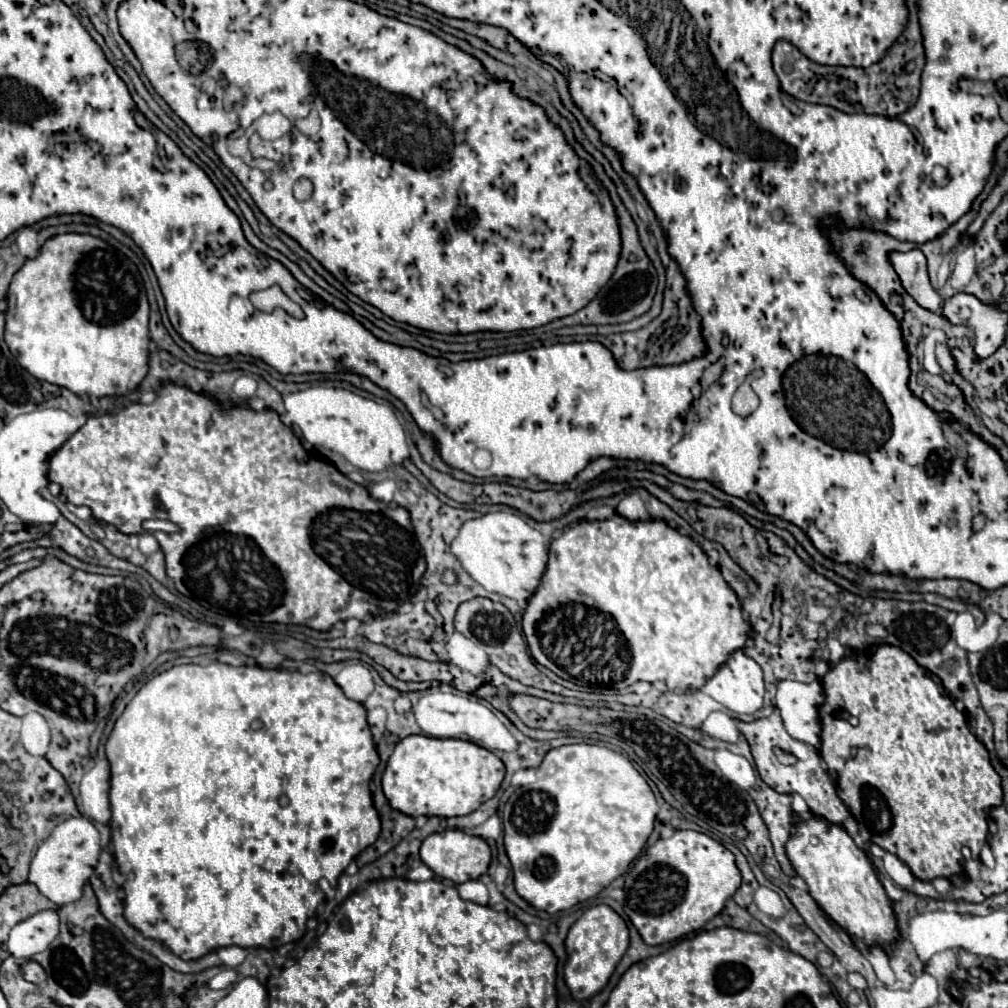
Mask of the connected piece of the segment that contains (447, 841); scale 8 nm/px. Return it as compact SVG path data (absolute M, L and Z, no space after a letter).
M447 829L443 833L429 835L421 845L421 861L441 879L449 879L455 885L465 883L469 879L479 879L483 873L487 873L487 867L491 863L491 849L481 837L465 835L461 829Z

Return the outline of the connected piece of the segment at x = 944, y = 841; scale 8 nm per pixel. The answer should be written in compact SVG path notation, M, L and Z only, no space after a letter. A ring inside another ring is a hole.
M881 645L877 649L875 647L869 649L867 653L859 653L859 655L853 655L851 659L841 659L837 665L831 665L829 673L823 677L823 691L825 691L825 703L819 707L819 717L821 717L821 759L827 763L827 769L829 769L831 777L837 781L839 797L849 807L855 821L863 829L869 831L873 843L877 843L881 849L893 853L895 857L899 857L913 871L913 875L917 879L933 881L937 877L951 879L953 875L961 875L963 873L963 861L965 861L961 849L969 847L971 855L975 859L979 859L981 847L987 843L987 835L989 835L989 827L987 827L989 813L991 813L991 809L995 809L1003 803L1003 793L1001 793L1001 777L995 773L995 769L989 761L987 749L969 731L969 725L967 725L965 717L955 709L953 701L945 695L939 677L925 671L921 665L915 663L915 659L909 659L909 655L905 655L905 651L901 651L899 647ZM847 717L855 717L857 725L853 727Z

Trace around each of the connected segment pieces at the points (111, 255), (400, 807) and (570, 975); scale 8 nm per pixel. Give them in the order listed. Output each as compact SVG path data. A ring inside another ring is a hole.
M57 235L53 239L49 239L39 255L35 259L27 259L25 265L17 271L17 275L13 275L13 281L9 285L9 295L7 295L7 313L5 313L5 341L11 349L11 353L17 357L19 365L23 369L27 369L35 379L39 381L47 381L59 387L69 389L71 393L75 393L77 397L83 395L95 395L95 397L117 397L117 395L129 395L133 393L141 381L145 379L147 371L149 371L149 303L147 303L147 293L145 293L145 285L143 279L137 271L137 267L119 251L115 251L111 245L107 245L105 241L91 237L91 235Z
M409 735L395 745L381 785L391 807L409 817L459 817L489 801L501 787L503 775L501 759L471 741Z
M595 905L587 909L569 929L565 939L565 951L567 951L567 963L563 969L565 983L571 991L571 997L577 1001L585 1001L599 993L611 973L615 971L619 959L629 947L629 929L625 921L609 907L609 905Z

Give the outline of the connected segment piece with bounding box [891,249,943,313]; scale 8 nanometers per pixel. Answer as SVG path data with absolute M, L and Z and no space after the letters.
M919 249L907 253L891 253L891 263L901 279L903 289L915 299L915 303L927 311L939 313L943 299L929 283L925 255Z

